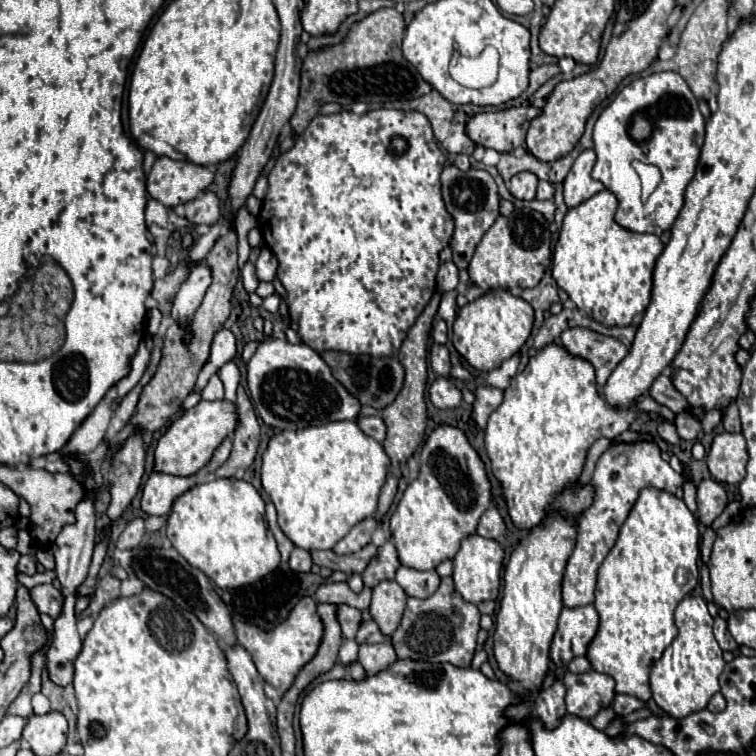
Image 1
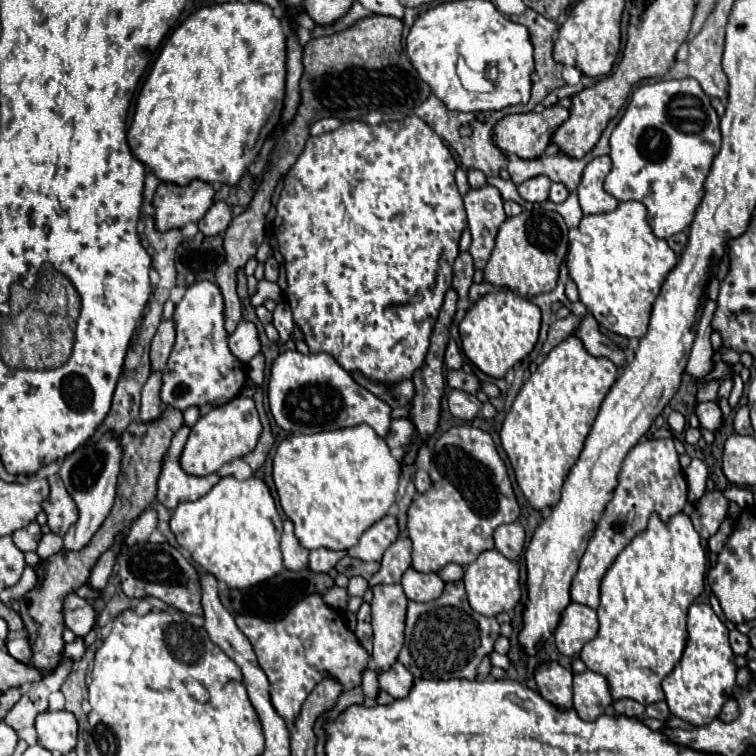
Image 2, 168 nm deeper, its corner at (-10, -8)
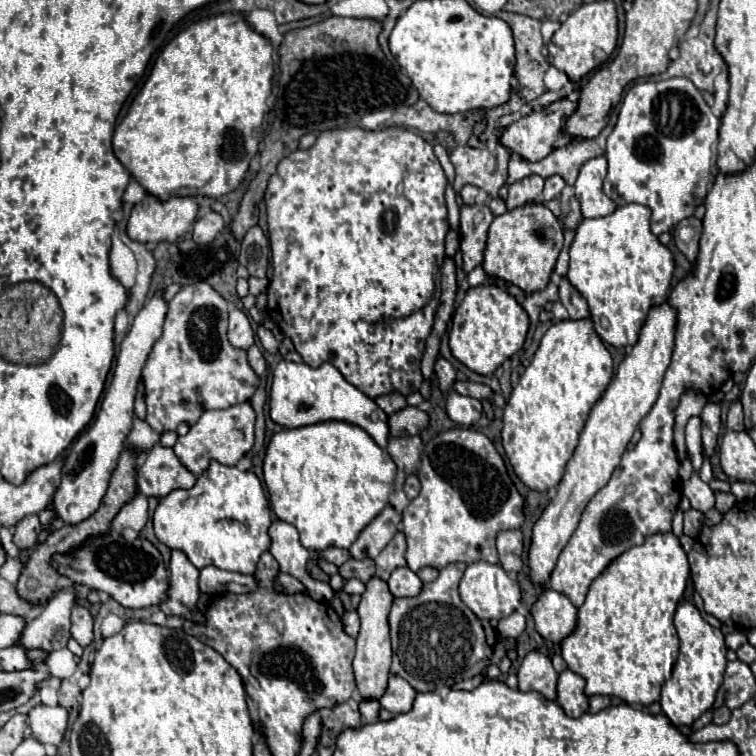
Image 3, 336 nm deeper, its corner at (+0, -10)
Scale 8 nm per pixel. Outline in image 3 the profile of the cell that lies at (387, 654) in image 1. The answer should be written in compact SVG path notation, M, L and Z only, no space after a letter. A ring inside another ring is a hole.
M390 676L388 678L388 688L380 698L382 708L390 710L392 714L402 714L408 712L412 708L414 702L414 688L410 688L410 684L406 680L402 680L400 676Z

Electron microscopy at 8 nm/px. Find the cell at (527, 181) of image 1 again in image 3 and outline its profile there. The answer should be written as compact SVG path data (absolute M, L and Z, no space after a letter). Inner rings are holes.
M528 176L528 178L522 178L522 180L514 182L512 186L508 186L508 190L510 190L510 194L506 198L508 210L534 202L542 194L542 186L544 186L544 178L540 178L540 176Z

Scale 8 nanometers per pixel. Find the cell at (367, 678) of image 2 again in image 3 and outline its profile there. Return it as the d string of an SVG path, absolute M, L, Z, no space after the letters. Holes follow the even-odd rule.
M362 700L360 702L360 712L366 718L366 722L376 722L378 720L378 710L380 710L378 700Z

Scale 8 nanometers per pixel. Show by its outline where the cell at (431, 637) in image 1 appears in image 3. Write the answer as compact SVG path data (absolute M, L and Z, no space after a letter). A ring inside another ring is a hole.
M462 562L448 564L446 568L440 570L440 576L434 582L424 584L418 596L396 598L392 604L392 610L388 616L390 634L392 634L392 674L402 676L418 692L432 692L442 686L450 688L464 678L472 678L474 674L482 672L488 666L486 658L494 650L486 638L482 622L474 616L474 612L470 612L470 608L462 604L458 596L458 582L462 578L464 568L466 564Z

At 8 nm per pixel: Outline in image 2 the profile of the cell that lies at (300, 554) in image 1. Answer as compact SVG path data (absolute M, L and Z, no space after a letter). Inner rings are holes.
M316 548L310 552L310 570L312 572L328 572L330 568L334 568L348 552L346 550L328 550L328 548Z

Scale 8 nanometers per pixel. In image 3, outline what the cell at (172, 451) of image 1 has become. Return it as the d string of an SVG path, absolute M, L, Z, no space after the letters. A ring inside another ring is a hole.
M248 402L230 406L226 410L206 410L196 424L190 426L190 432L178 436L174 444L174 452L178 460L194 474L202 474L210 460L218 460L220 464L234 466L254 444L254 410Z

